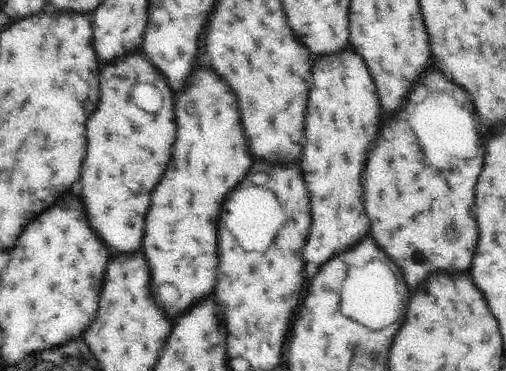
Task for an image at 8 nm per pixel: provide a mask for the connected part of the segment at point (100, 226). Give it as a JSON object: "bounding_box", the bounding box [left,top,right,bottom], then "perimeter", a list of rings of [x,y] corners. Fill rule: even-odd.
{"bounding_box":[80,52,176,252],"perimeter":[[[142,52],[122,56],[102,68],[100,102],[86,124],[88,154],[82,164],[80,180],[88,220],[108,248],[118,252],[134,252],[140,248],[144,218],[150,208],[150,190],[154,190],[164,174],[172,156],[172,144],[176,142],[174,118],[174,94],[166,76],[156,70]],[[144,84],[160,91],[154,98],[154,104],[160,102],[160,108],[152,112],[136,104],[138,86]]]}

